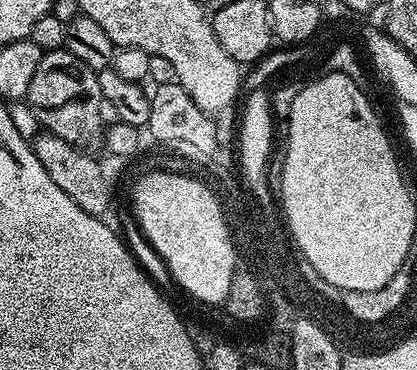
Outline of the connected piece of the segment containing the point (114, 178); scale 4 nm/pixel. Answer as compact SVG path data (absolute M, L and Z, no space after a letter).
M42 132L37 135L32 142L32 147L36 157L41 161L41 165L45 166L45 171L49 173L49 177L65 193L76 201L90 215L104 216L113 197L113 189L126 165L129 163L129 156L125 153L113 153L107 151L99 163L94 154L84 152L79 148L75 148L61 137L52 135L51 132Z

